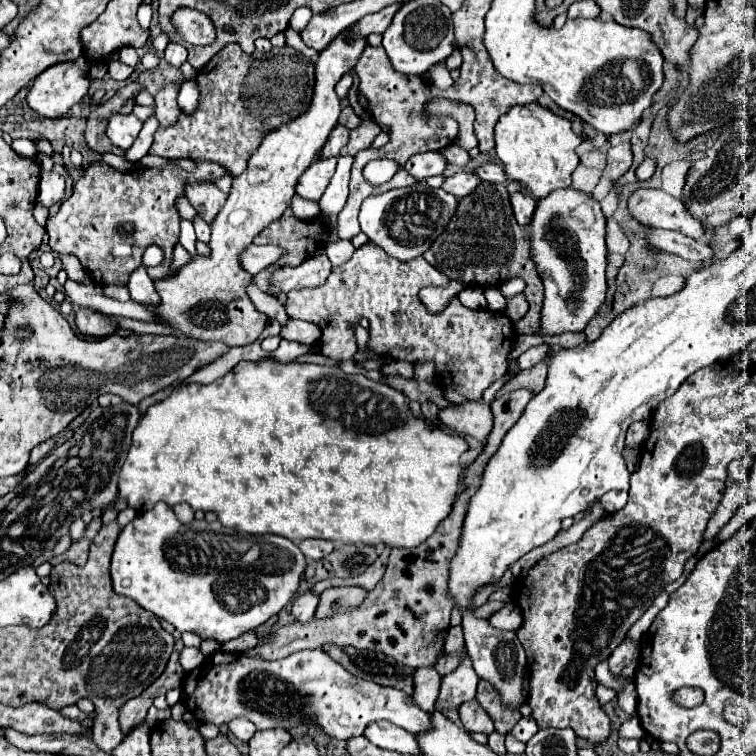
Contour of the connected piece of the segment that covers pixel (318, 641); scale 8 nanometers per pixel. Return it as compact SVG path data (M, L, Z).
M469 488L457 496L453 512L439 524L433 536L417 548L393 548L387 564L387 572L381 582L367 592L363 604L353 610L337 612L323 620L311 622L293 622L283 628L271 632L271 638L251 650L245 656L257 656L261 660L279 660L297 650L305 648L323 648L325 644L335 646L353 646L359 650L377 650L387 656L393 656L397 662L423 668L431 666L437 658L437 652L443 648L449 616L453 610L453 602L447 592L449 578L449 560L457 552L457 544L461 538L461 524L467 512L467 504L471 500Z

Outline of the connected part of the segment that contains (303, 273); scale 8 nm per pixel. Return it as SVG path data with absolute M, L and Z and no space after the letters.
M317 252L317 256L309 258L301 266L283 266L277 276L271 276L271 286L267 290L269 296L287 294L289 290L303 290L303 288L317 288L321 286L331 272L331 262L325 252Z

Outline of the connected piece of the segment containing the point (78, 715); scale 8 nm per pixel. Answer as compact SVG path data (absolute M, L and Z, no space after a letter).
M65 706L65 708L61 710L61 714L67 716L67 718L71 718L71 720L79 720L79 722L83 722L85 718L91 718L93 721L95 719L95 712L92 712L91 714L83 714L77 706L69 706L69 708Z

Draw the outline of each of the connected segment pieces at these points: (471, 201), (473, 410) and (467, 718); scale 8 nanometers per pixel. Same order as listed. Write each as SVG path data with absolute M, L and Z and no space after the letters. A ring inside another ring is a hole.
M481 182L481 186L473 190L473 194L461 198L445 232L437 236L437 240L423 254L423 258L431 266L447 274L451 280L467 280L473 286L501 284L513 276L523 278L527 282L525 296L527 296L529 309L522 319L514 323L514 327L519 335L532 335L539 332L541 306L543 306L543 282L537 274L535 262L531 260L529 232L527 228L521 228L513 218L509 192L503 184ZM475 256L483 256L483 262L485 262L483 266L487 266L485 272L479 270L481 258L475 258ZM467 274L473 274L473 276L467 278Z
M483 400L463 402L451 408L443 408L439 412L439 418L453 432L461 436L473 436L477 440L485 440L489 436L489 430L493 428L491 406Z
M473 698L469 702L463 702L458 710L461 722L465 724L465 728L469 732L483 732L483 734L491 734L493 732L493 720L489 718L489 714L479 706L479 702Z

